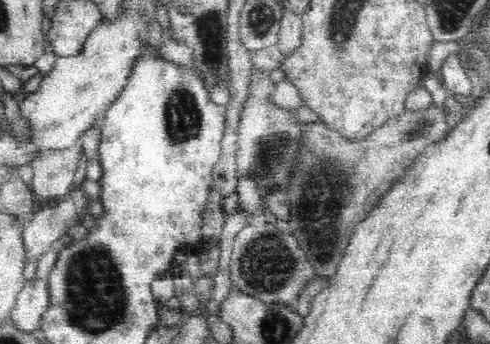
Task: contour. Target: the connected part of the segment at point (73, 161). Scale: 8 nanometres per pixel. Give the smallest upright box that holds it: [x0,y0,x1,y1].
[32,142,83,206]

